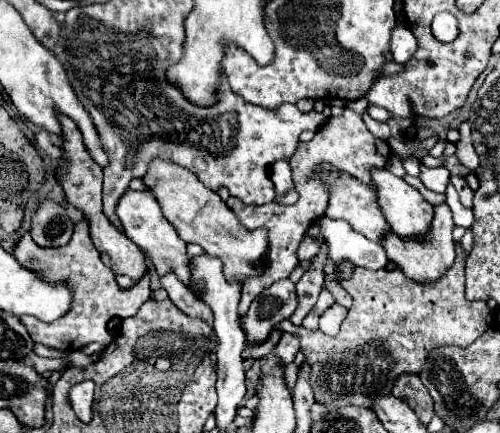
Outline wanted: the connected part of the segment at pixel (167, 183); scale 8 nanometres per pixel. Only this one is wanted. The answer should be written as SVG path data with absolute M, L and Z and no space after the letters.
M156 157L148 163L142 183L146 191L150 191L158 199L164 217L176 227L180 239L198 243L204 251L222 259L224 275L228 281L242 283L246 277L260 273L258 269L264 265L264 255L268 247L266 229L244 229L234 213L226 207L226 203L220 201L220 195L206 189L194 173L180 165L174 165L172 161Z

